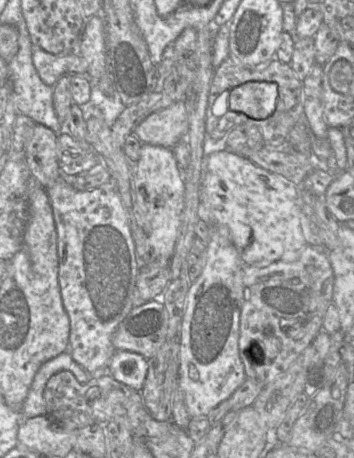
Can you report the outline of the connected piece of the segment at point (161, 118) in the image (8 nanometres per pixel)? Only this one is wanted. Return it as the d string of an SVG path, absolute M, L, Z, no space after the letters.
M183 100L148 115L134 129L143 143L172 149L188 134L188 113Z

